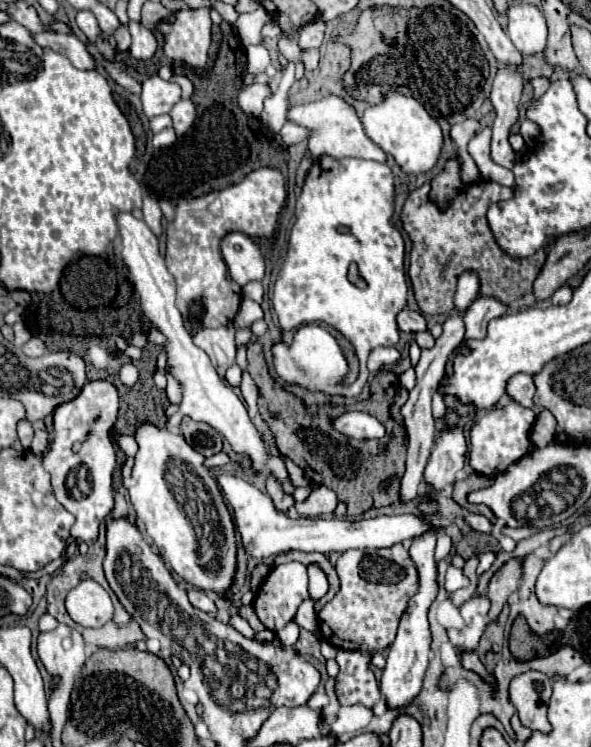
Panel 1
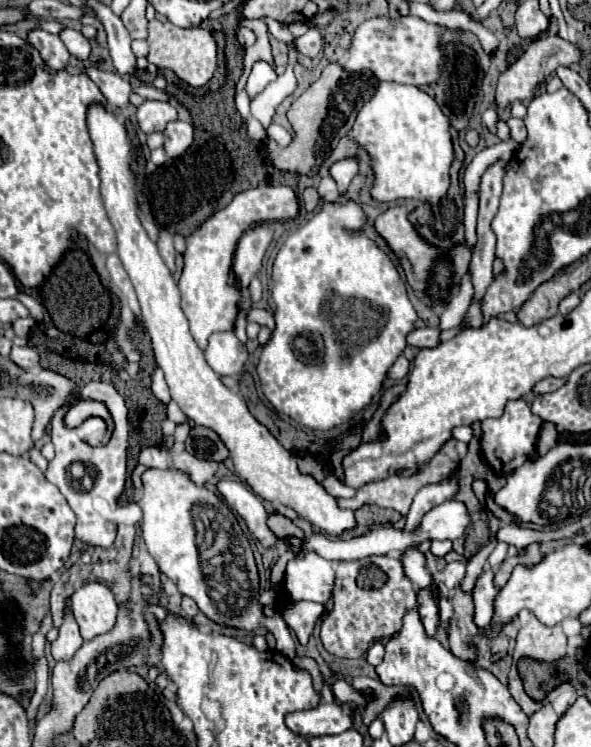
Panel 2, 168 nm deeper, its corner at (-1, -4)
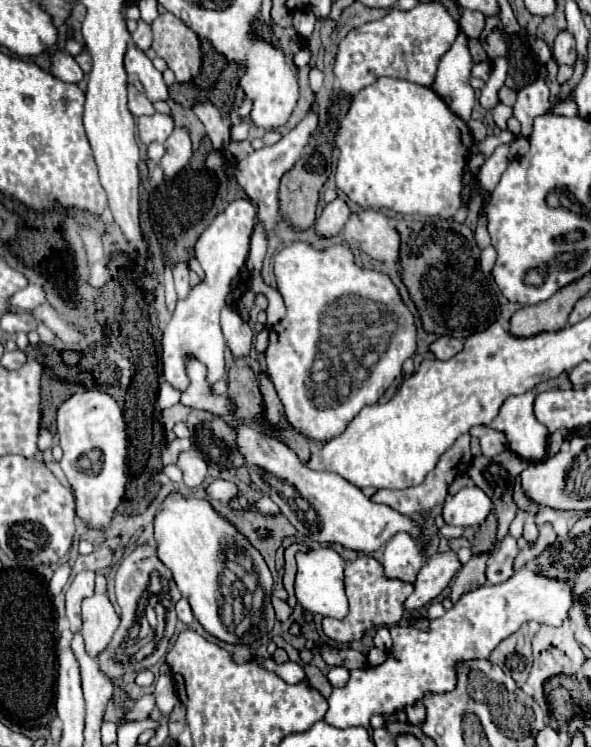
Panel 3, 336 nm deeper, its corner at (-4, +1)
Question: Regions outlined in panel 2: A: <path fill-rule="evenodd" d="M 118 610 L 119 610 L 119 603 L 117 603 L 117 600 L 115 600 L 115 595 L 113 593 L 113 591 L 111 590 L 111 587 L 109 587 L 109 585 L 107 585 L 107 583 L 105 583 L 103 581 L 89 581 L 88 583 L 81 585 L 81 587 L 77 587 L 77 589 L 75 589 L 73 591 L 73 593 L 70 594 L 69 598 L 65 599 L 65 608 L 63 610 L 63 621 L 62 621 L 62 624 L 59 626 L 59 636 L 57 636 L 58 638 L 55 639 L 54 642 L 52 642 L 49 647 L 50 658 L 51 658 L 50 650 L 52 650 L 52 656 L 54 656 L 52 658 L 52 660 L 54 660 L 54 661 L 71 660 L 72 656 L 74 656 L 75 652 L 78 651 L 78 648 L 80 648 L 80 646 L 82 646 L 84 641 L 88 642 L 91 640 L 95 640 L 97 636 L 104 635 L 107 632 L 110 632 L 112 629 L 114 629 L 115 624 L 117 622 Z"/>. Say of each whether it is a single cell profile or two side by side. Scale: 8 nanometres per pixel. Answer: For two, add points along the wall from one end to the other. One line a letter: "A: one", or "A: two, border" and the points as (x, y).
A: two, border (69, 597), (72, 614), (77, 623), (78, 630), (85, 640)

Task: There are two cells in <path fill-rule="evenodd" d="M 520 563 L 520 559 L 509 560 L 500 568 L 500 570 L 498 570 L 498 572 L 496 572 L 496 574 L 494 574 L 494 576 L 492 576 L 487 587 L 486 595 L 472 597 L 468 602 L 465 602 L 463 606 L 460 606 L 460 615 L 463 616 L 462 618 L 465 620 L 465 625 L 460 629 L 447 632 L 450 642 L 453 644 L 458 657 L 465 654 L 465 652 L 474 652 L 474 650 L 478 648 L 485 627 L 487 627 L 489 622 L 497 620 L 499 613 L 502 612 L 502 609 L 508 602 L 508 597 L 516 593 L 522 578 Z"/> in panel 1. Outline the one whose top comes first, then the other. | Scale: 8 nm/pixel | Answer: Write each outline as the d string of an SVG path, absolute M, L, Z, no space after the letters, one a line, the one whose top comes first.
M511 559L492 576L486 593L490 602L489 622L497 620L508 597L516 593L522 578L520 563L520 559Z
M487 595L472 597L463 606L460 606L460 615L463 616L465 625L460 629L447 632L458 657L465 652L474 652L478 648L485 627L489 623L489 609L490 602Z

